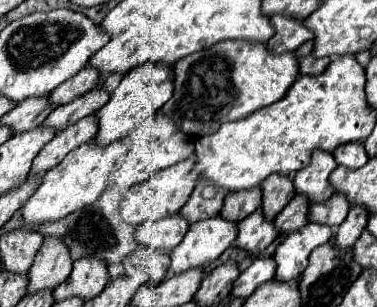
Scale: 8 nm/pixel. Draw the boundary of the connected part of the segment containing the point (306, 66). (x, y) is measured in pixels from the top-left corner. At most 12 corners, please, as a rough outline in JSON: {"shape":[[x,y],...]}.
{"shape":[[313,41],[303,43],[295,55],[301,75],[319,75],[329,65],[329,57],[311,55]]}

